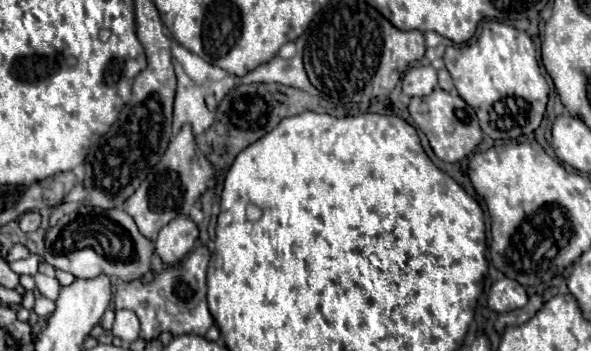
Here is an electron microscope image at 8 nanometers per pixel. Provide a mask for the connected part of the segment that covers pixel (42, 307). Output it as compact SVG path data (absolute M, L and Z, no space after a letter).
M42 295L36 297L36 305L34 305L34 313L36 313L36 315L40 315L40 317L48 317L54 309L56 309L54 301L50 301L50 299L42 297Z

